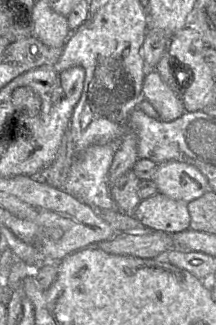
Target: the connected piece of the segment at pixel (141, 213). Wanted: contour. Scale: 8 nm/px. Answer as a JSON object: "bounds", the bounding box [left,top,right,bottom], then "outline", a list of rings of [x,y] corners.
{"bounds":[132,192,190,234],"outline":[[[160,192],[141,200],[132,214],[144,227],[156,231],[173,234],[190,228],[187,203]]]}

